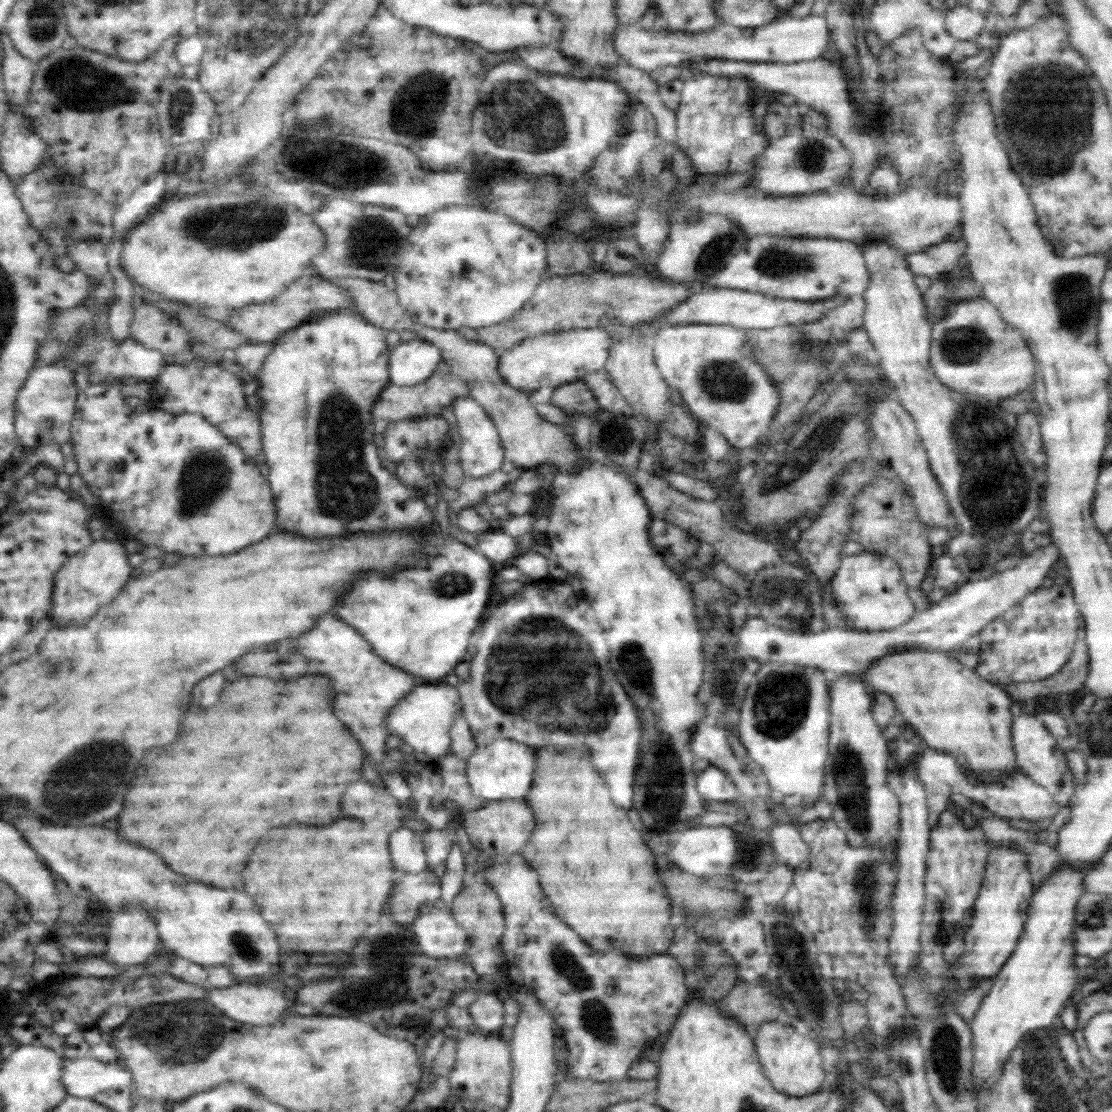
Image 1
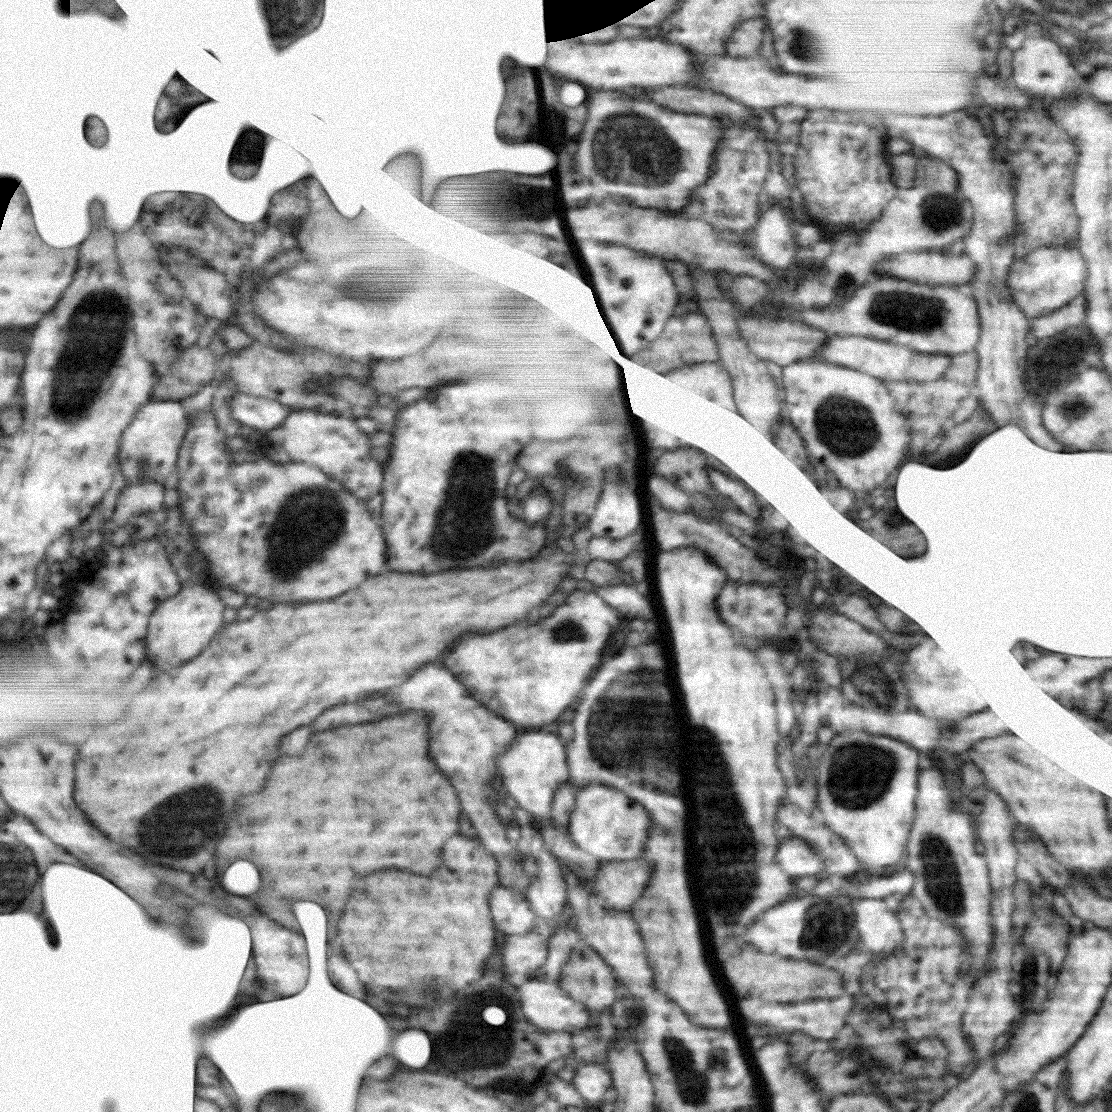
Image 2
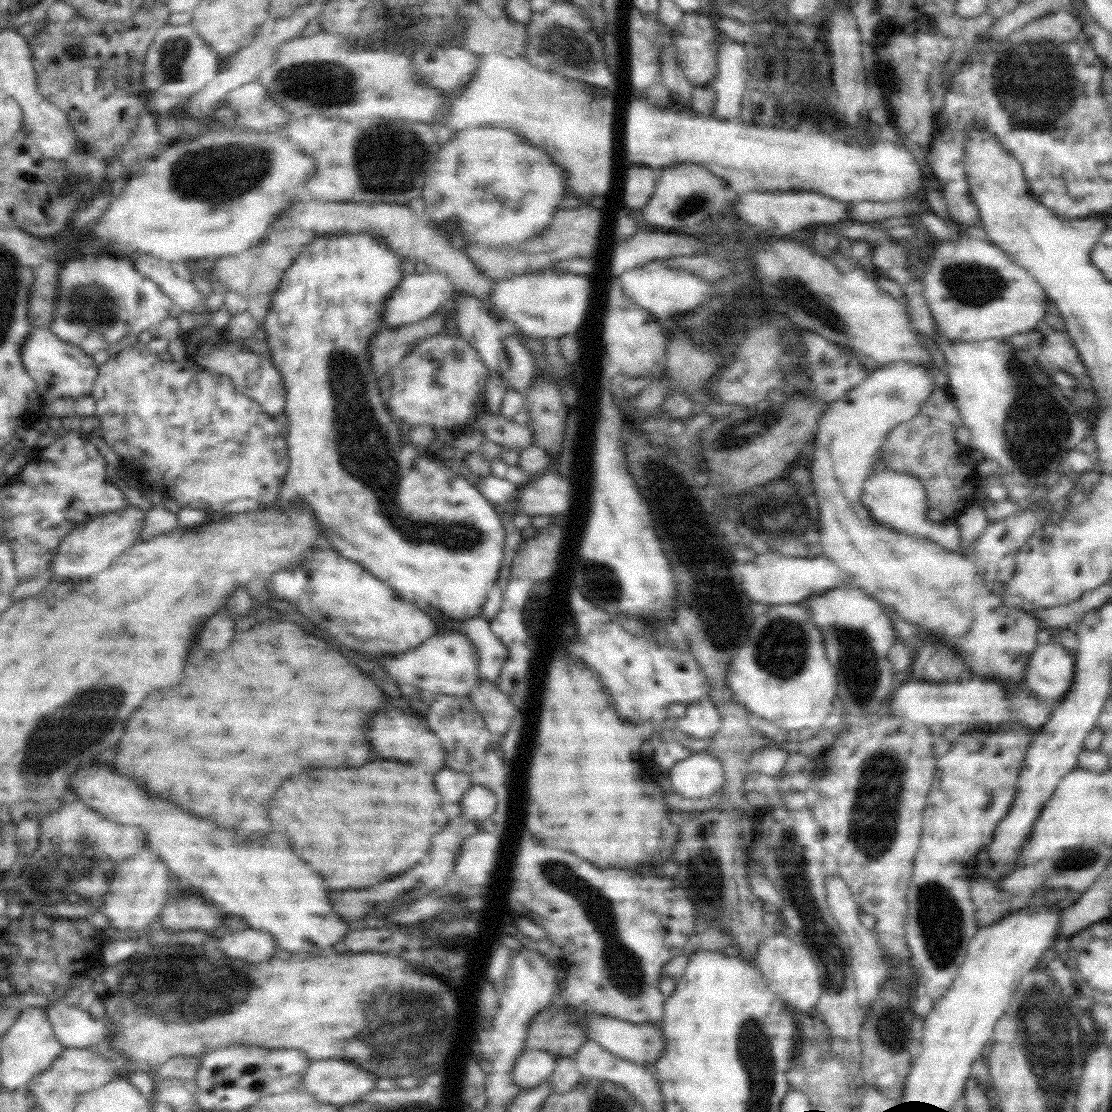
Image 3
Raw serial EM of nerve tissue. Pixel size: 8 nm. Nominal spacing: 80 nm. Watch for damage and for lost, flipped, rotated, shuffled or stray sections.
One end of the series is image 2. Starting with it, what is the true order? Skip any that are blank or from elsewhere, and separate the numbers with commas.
2, 1, 3

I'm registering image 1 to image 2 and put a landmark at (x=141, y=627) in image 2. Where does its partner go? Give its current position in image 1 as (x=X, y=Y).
(x=55, y=567)

